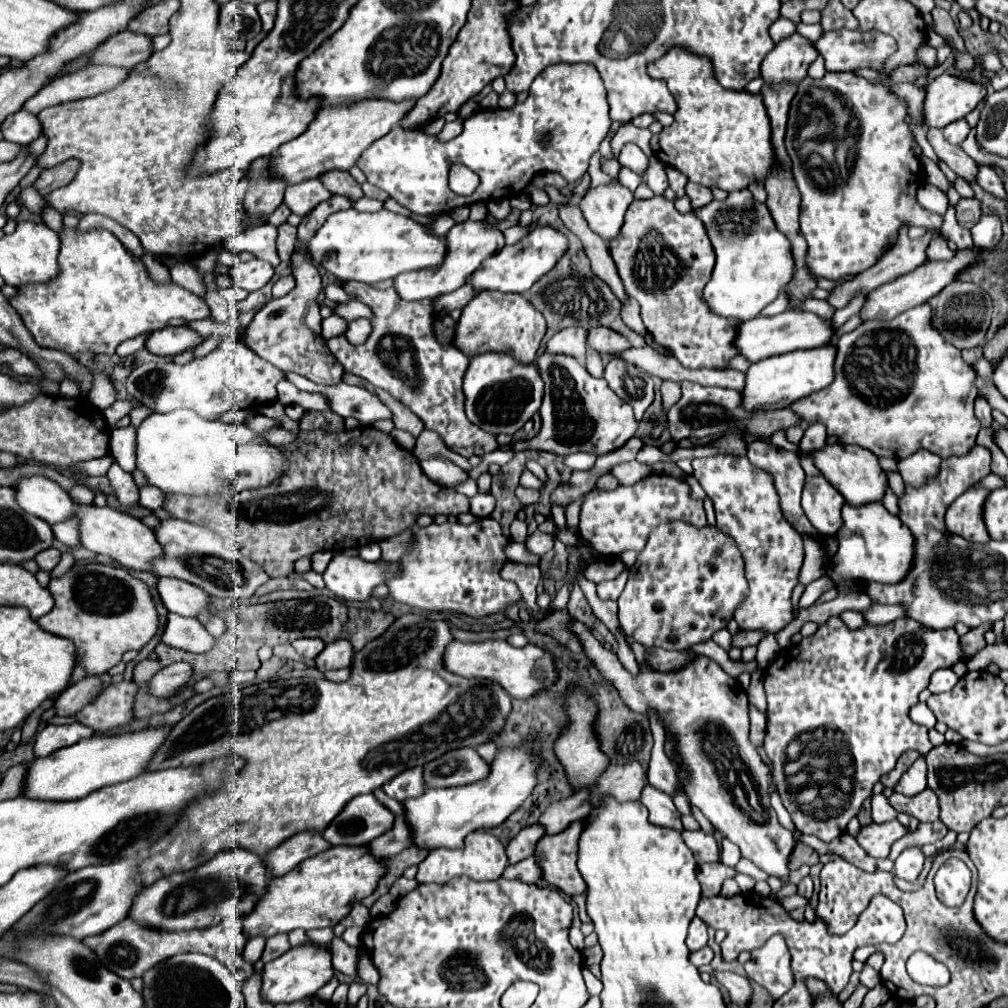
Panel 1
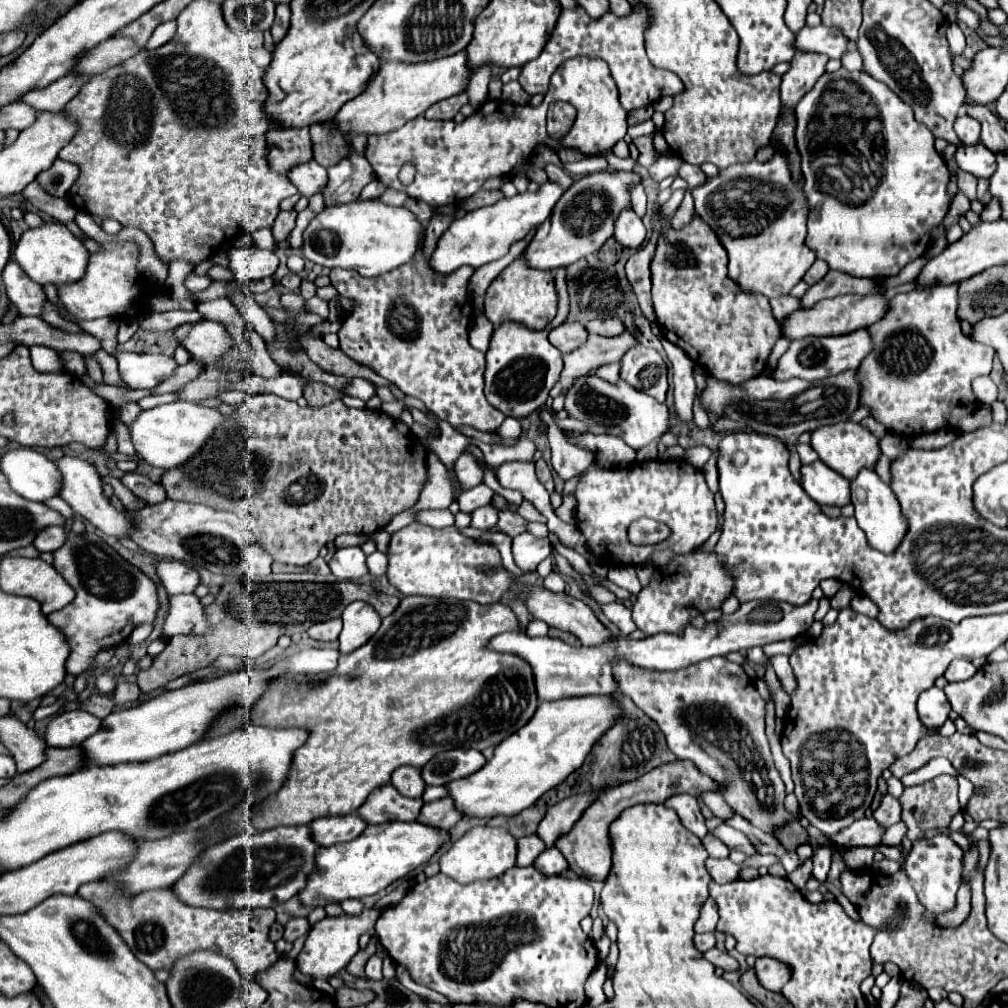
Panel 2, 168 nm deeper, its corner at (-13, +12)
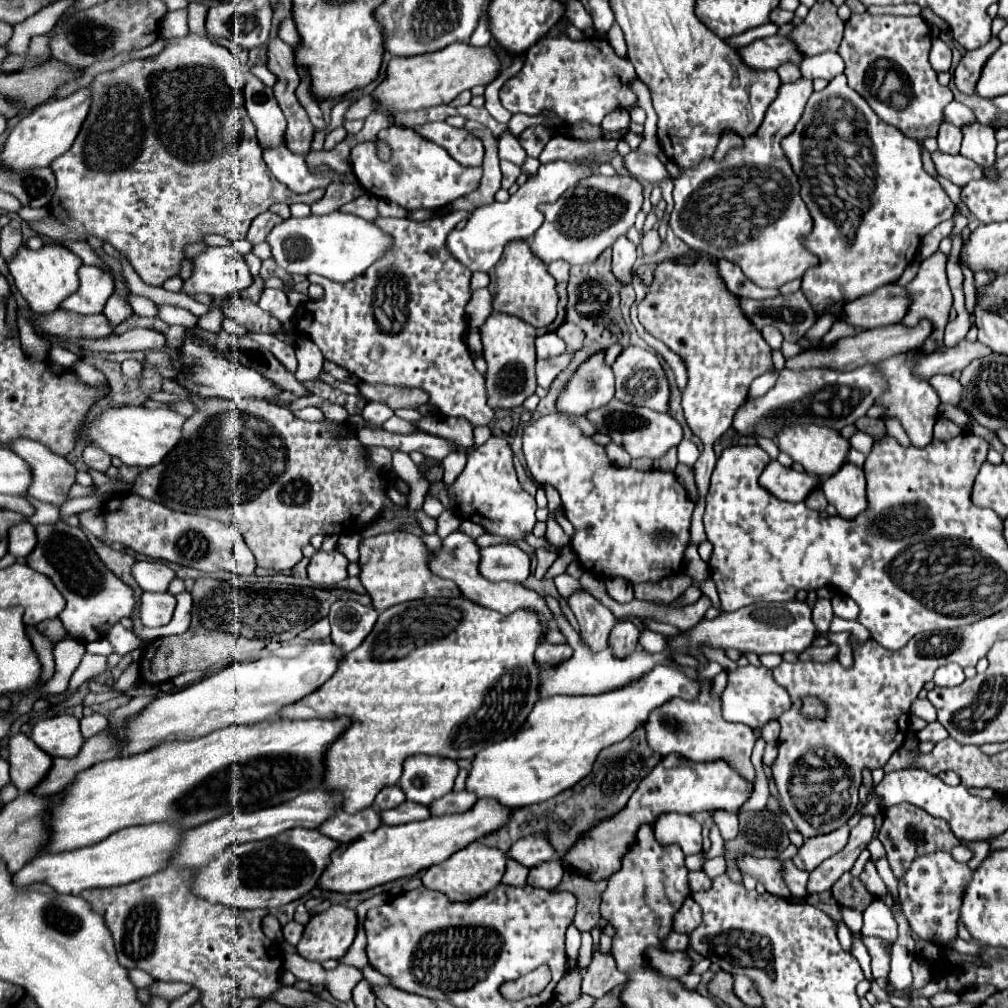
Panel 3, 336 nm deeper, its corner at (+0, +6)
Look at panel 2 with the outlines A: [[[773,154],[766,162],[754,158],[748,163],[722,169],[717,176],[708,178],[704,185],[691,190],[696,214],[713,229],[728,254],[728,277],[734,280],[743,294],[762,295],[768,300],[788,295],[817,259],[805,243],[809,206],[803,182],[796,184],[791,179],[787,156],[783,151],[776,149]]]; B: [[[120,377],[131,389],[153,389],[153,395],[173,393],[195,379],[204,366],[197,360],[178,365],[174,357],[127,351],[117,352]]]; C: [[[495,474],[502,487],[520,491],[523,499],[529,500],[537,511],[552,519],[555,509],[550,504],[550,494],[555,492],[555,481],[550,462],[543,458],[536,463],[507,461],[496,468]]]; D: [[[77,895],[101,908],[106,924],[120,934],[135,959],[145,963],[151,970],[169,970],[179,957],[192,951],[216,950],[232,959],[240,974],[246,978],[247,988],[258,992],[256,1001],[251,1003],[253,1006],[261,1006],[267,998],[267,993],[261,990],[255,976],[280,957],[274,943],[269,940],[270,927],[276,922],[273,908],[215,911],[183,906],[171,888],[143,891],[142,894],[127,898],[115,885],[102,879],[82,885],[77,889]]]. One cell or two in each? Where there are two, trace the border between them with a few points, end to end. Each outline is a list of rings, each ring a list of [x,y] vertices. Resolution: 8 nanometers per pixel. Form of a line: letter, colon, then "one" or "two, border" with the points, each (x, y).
A: one
B: two, border (179, 365), (169, 378), (152, 388)
C: two, border (535, 463), (534, 472), (537, 480), (549, 494)
D: one

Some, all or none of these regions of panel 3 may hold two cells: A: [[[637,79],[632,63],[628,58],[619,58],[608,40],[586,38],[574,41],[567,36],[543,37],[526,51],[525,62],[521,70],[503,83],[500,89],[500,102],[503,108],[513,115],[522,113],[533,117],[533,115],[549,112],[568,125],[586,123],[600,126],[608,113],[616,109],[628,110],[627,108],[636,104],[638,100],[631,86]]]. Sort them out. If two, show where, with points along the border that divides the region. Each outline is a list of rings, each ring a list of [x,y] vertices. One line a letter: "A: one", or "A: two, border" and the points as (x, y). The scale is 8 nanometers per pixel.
A: one

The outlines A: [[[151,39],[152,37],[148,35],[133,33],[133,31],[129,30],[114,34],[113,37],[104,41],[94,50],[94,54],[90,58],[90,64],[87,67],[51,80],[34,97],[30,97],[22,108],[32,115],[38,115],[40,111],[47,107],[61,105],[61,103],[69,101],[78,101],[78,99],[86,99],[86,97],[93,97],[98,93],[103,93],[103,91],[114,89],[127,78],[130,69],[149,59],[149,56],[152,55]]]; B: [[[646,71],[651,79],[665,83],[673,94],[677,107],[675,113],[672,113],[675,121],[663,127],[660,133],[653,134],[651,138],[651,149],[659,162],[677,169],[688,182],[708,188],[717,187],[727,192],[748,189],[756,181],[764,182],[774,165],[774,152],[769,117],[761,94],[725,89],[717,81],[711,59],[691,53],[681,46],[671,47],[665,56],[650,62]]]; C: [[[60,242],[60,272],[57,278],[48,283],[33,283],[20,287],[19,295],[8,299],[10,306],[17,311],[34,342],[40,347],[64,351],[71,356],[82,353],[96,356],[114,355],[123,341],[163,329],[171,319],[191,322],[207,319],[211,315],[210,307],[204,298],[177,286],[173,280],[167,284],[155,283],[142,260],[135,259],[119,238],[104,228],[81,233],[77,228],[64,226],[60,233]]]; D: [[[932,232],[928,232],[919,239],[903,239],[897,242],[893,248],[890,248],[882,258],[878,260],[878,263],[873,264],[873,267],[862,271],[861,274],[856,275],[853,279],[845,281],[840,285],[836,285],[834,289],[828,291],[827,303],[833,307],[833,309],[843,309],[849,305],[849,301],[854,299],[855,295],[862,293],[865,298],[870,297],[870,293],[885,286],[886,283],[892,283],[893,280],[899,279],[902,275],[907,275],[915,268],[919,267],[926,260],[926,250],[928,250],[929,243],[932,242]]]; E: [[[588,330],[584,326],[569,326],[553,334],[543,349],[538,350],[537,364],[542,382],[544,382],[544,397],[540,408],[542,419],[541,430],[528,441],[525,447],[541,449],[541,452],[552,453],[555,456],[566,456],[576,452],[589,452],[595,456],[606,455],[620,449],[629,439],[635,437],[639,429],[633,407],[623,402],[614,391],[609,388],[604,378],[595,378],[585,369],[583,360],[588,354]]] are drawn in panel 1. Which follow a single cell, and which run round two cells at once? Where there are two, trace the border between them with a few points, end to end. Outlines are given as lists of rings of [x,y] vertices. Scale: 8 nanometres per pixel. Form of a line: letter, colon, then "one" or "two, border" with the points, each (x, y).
A: two, border (90, 64), (120, 66), (128, 70)
B: one
C: one
D: one
E: two, border (542, 349), (549, 353), (572, 355), (582, 362)

